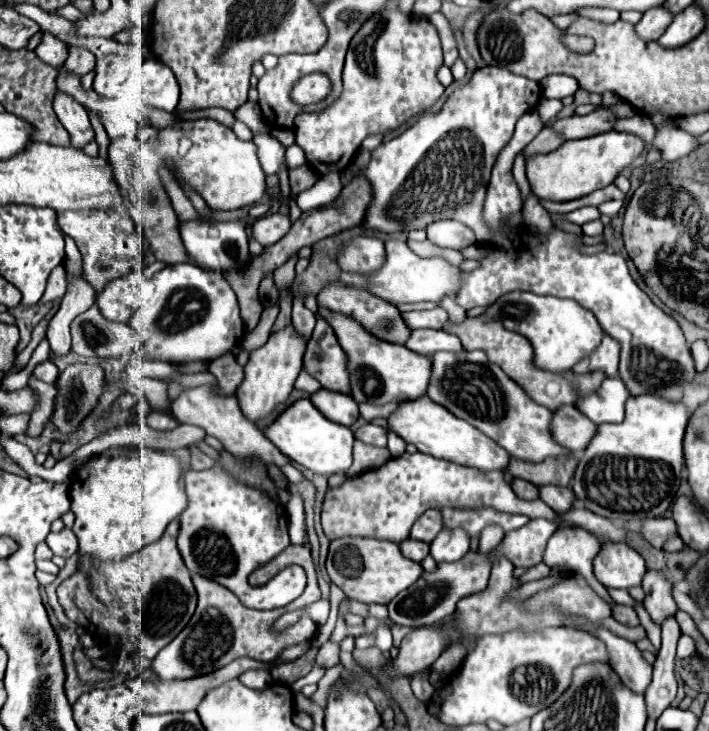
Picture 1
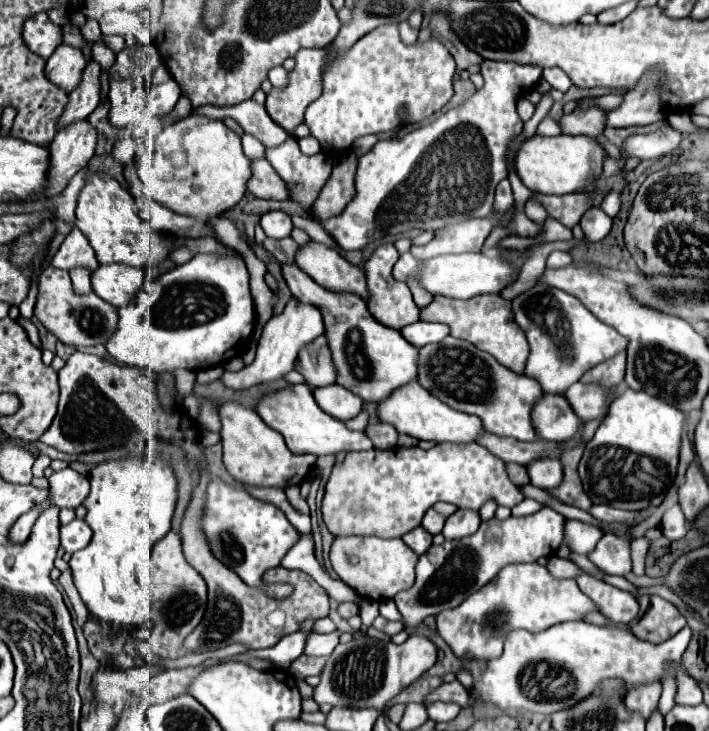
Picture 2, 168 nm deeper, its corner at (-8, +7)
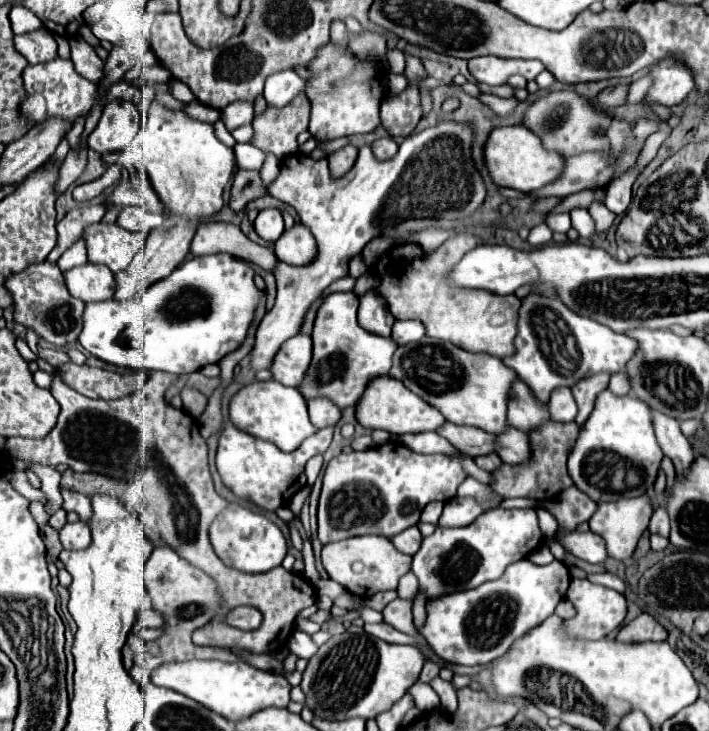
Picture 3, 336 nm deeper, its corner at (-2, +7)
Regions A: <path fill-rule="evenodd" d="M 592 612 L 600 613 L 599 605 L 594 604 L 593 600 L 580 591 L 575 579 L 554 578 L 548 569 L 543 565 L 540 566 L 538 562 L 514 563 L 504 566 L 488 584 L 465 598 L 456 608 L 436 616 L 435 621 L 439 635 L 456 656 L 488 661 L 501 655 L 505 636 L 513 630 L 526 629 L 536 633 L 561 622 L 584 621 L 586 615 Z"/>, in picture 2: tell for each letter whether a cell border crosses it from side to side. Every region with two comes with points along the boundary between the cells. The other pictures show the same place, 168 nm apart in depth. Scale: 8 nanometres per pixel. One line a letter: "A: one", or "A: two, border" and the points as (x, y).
A: one

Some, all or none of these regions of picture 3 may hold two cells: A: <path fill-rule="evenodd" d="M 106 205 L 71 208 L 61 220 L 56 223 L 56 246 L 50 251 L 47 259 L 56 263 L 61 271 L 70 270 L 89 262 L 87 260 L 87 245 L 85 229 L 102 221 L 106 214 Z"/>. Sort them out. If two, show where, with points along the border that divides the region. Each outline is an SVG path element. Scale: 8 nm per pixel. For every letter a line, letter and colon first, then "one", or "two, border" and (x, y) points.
A: two, border (83, 235), (75, 240), (59, 256), (56, 262)

